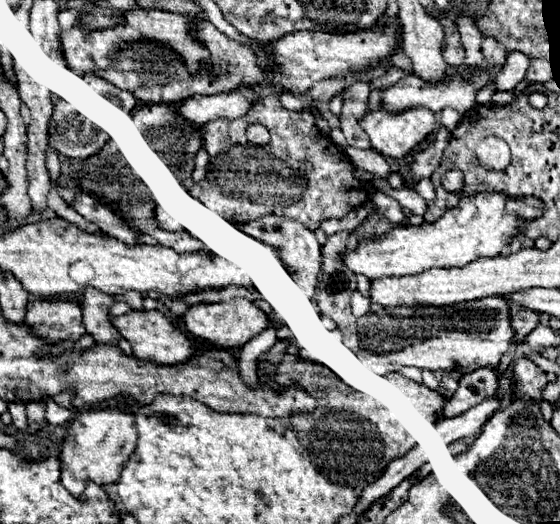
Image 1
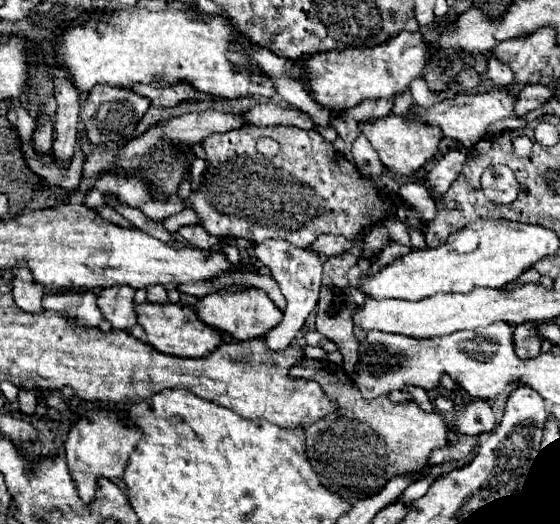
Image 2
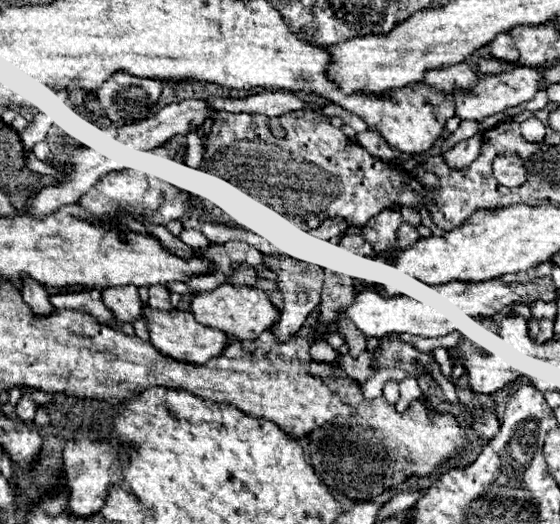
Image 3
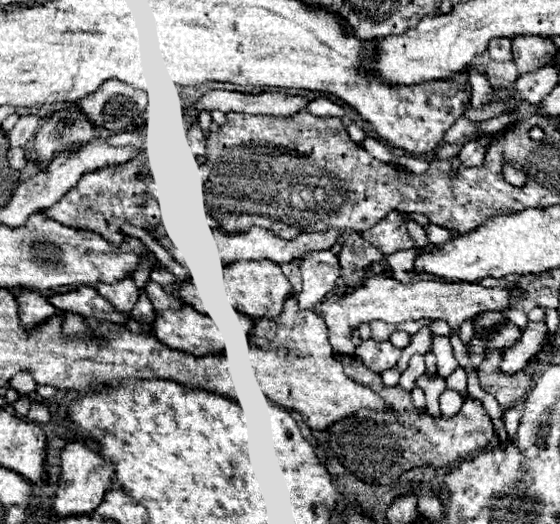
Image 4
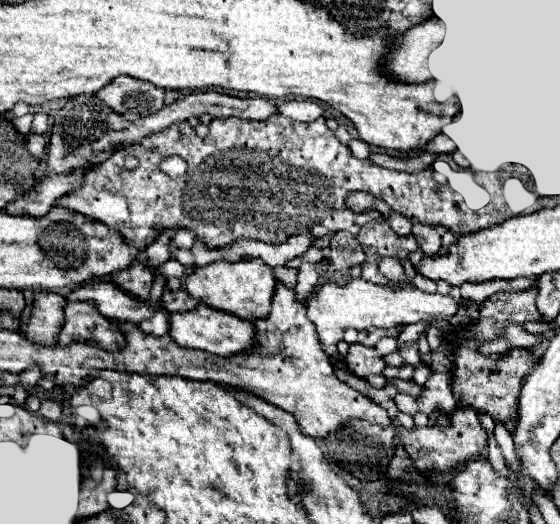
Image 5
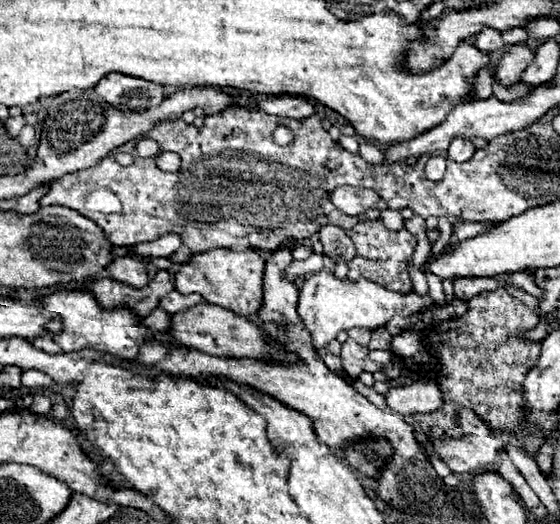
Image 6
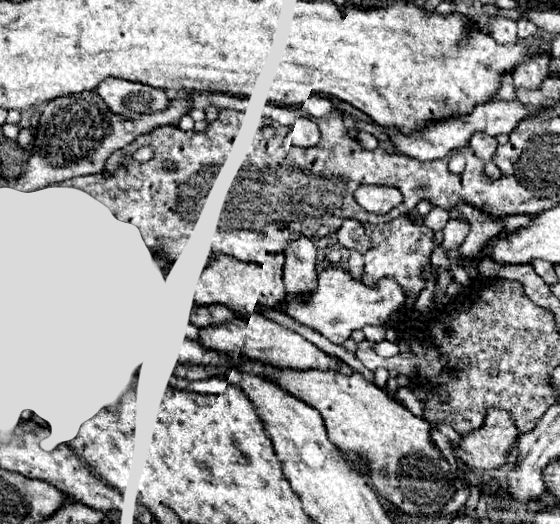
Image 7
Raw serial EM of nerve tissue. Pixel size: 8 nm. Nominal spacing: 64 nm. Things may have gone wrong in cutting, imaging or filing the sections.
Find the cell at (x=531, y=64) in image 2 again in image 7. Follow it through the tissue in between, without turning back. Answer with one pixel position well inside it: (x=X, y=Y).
(x=527, y=78)

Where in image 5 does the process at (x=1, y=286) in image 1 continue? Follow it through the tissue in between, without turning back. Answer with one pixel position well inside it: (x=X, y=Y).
(x=45, y=323)

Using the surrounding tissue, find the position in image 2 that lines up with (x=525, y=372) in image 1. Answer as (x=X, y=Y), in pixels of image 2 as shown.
(x=520, y=403)

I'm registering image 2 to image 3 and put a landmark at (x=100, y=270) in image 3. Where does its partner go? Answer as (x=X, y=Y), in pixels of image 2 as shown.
(x=98, y=271)

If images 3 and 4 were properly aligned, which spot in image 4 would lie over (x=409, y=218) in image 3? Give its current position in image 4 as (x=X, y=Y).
(x=416, y=223)

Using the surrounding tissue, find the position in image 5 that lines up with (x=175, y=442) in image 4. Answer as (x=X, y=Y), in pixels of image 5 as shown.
(x=187, y=438)

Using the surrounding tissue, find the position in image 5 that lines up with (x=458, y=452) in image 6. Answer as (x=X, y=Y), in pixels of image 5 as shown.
(x=450, y=450)

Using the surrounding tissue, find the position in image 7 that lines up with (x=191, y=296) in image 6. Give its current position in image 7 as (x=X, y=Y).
(x=211, y=309)

